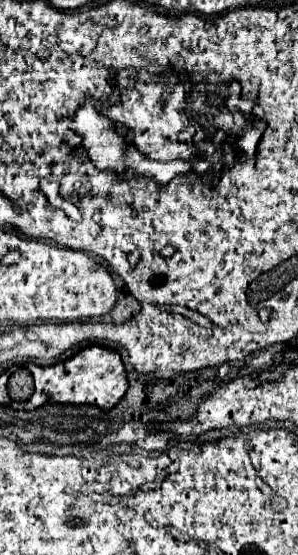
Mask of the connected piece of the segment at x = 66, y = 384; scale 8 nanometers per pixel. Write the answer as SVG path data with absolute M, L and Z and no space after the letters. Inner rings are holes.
M100 345L84 347L78 353L74 353L70 359L60 361L56 365L40 367L40 365L34 365L34 363L28 363L28 369L34 375L34 387L36 387L36 391L32 393L32 399L30 399L32 409L44 405L44 403L76 403L76 405L78 403L92 403L92 405L98 405L102 409L110 409L124 397L124 393L128 389L128 377L126 377L120 353L114 351L114 349L108 349L108 347L100 347Z

